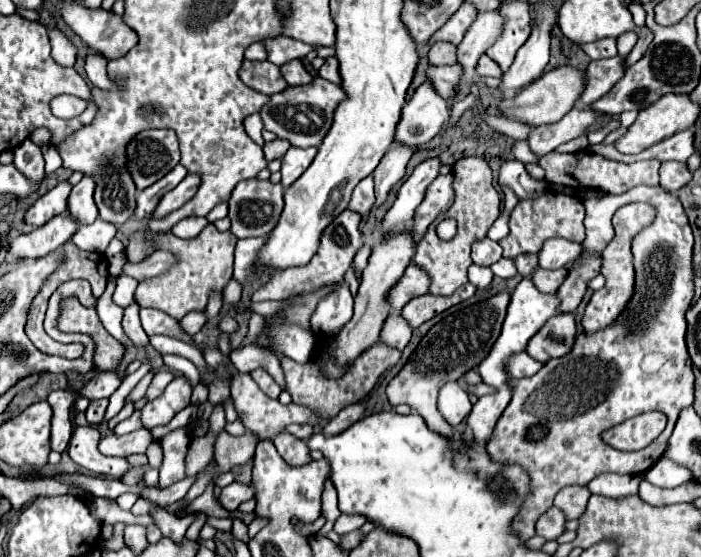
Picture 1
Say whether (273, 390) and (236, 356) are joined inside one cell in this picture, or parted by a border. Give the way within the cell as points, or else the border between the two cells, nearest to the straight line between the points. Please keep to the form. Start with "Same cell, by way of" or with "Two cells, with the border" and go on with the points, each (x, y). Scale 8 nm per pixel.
Two cells, with the border (249, 374), (258, 368), (266, 369), (282, 390)

